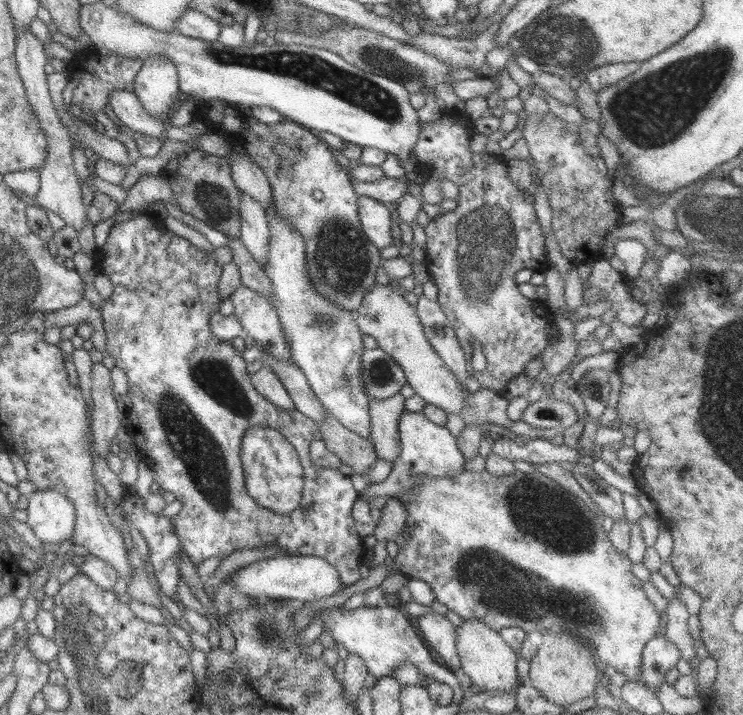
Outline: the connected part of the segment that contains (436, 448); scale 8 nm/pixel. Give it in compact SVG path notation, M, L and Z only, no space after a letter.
M404 411L397 424L400 449L398 458L395 458L389 474L381 483L365 485L359 497L363 500L375 497L397 498L399 494L406 494L412 486L416 486L417 480L451 478L467 467L456 440L445 427L433 425L433 422L429 422L421 413Z

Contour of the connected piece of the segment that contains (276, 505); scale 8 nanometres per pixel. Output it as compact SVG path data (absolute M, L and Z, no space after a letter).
M251 426L241 438L239 451L247 495L265 510L280 516L290 514L301 501L303 474L289 442L271 428Z

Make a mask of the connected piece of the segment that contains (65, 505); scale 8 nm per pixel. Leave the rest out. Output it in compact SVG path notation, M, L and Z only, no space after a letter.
M53 490L33 491L26 496L27 526L43 544L59 544L72 535L74 507Z

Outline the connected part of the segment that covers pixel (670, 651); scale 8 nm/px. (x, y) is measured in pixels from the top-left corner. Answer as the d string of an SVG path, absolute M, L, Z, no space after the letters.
M663 635L653 636L648 640L641 651L639 659L639 678L648 689L656 692L667 670L671 670L680 654L678 648L667 642Z

